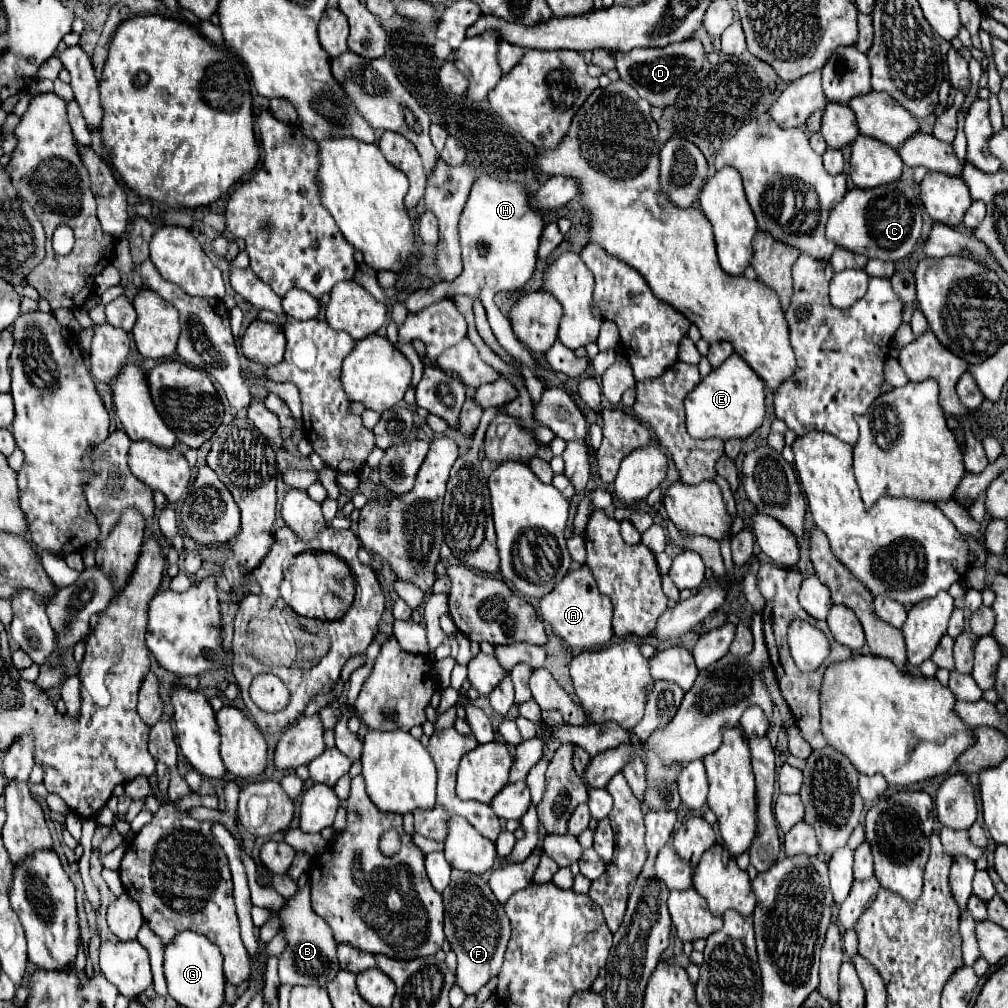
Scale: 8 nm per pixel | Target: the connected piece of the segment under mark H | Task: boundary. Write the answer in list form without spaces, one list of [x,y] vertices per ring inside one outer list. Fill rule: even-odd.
[[[480,175],[472,191],[468,195],[466,207],[460,215],[458,235],[460,235],[460,251],[462,251],[462,273],[454,285],[442,283],[446,295],[470,295],[472,299],[480,299],[486,307],[490,327],[498,339],[498,343],[524,367],[528,367],[534,377],[546,387],[546,379],[540,375],[540,363],[530,355],[530,351],[514,337],[510,321],[502,315],[498,307],[494,307],[494,295],[500,291],[516,291],[522,287],[536,265],[538,257],[538,239],[542,235],[542,211],[530,209],[530,197],[520,183],[498,181],[488,175]]]

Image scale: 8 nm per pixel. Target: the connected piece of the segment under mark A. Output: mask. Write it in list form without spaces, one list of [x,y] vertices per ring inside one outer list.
[[[586,565],[576,571],[570,571],[546,597],[540,599],[540,617],[554,635],[564,639],[570,647],[590,649],[610,641],[612,637],[612,603],[610,597],[598,591],[594,575]]]

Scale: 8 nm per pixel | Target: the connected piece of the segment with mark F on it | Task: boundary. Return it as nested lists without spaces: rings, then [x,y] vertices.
[[[452,869],[450,885],[442,893],[444,897],[444,933],[452,951],[458,957],[456,983],[466,995],[478,993],[502,967],[504,951],[510,939],[510,921],[504,907],[498,903],[488,883],[474,873]]]

